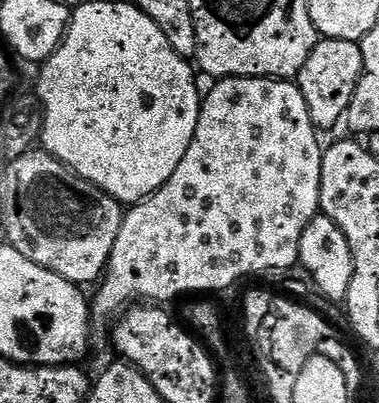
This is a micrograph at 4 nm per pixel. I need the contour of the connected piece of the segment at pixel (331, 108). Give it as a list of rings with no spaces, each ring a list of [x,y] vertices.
[[[318,39],[311,58],[307,58],[307,66],[303,66],[303,70],[295,78],[295,83],[303,94],[303,102],[307,102],[311,122],[318,130],[333,128],[344,121],[362,74],[363,54],[358,41]]]

